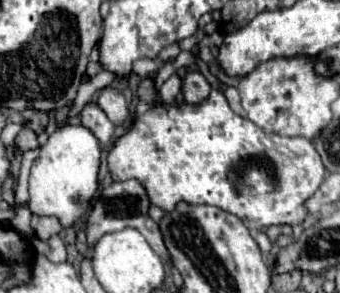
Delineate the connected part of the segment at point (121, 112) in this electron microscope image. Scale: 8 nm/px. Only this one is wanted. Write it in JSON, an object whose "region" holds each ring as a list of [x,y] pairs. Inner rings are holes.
{"region":[[[113,87],[101,89],[97,105],[105,111],[105,115],[109,117],[109,121],[113,125],[123,125],[125,119],[129,117],[129,105],[127,105],[125,97],[117,89],[113,89]]]}

